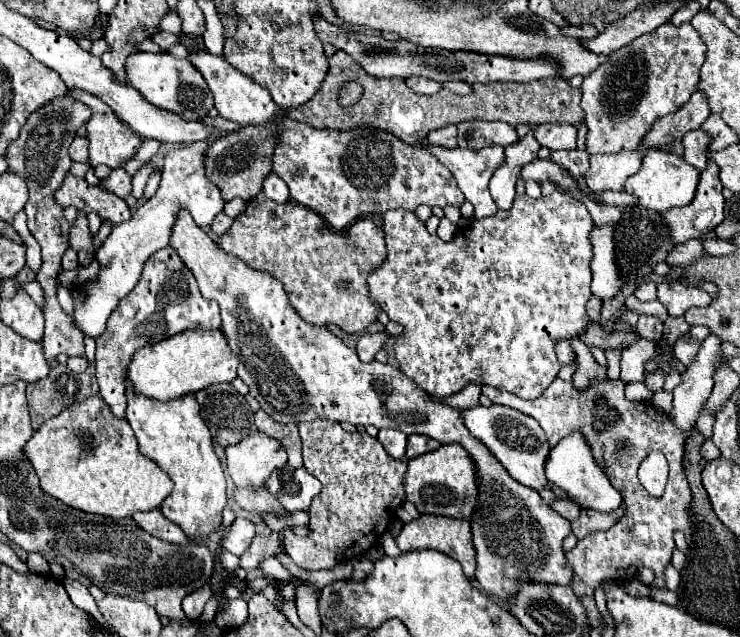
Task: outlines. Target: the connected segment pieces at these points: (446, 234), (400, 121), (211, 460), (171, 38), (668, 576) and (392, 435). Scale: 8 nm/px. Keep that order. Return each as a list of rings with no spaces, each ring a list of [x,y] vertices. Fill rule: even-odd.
[[[442,218],[442,220],[440,220],[440,226],[438,226],[438,236],[440,236],[444,242],[450,242],[454,234],[456,234],[456,224],[452,224],[448,218]]]
[[[338,50],[330,58],[330,70],[316,92],[316,96],[290,110],[288,116],[292,120],[304,122],[314,128],[332,128],[332,130],[348,130],[354,126],[374,126],[380,130],[388,130],[402,138],[408,144],[422,142],[430,130],[444,128],[448,124],[458,124],[464,120],[500,120],[512,126],[518,124],[572,124],[578,126],[584,122],[584,110],[580,108],[582,92],[572,88],[562,78],[540,78],[532,82],[492,82],[492,84],[472,84],[472,92],[468,96],[458,96],[450,90],[440,90],[432,96],[412,92],[402,78],[374,78],[370,76],[358,62],[348,58],[342,50]],[[358,80],[364,86],[364,96],[354,106],[340,106],[336,96],[338,88],[348,82]]]
[[[126,392],[128,410],[126,418],[132,426],[138,450],[162,468],[174,482],[174,490],[162,502],[162,514],[178,524],[188,538],[210,536],[220,530],[222,508],[226,506],[226,478],[220,458],[214,452],[208,426],[200,418],[200,406],[194,396],[182,396],[176,400],[161,402]]]
[[[160,32],[160,34],[156,34],[154,38],[152,38],[158,46],[162,46],[162,48],[170,48],[170,46],[174,46],[174,44],[178,44],[178,40],[180,40],[180,36],[178,34],[170,34],[170,32]]]
[[[669,564],[664,574],[665,574],[666,587],[669,590],[674,591],[676,593],[680,592],[680,582],[681,582],[680,572],[677,571],[672,566],[672,564]]]
[[[384,428],[378,432],[378,440],[384,446],[384,450],[392,456],[392,458],[404,458],[406,454],[406,434],[402,434],[400,430],[392,430],[392,428]]]

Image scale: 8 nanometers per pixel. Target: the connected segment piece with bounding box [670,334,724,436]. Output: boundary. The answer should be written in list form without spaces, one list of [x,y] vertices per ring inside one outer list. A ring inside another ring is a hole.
[[[708,336],[700,344],[700,352],[696,356],[696,362],[686,368],[682,374],[682,382],[674,388],[674,408],[670,412],[670,418],[676,428],[680,428],[686,434],[692,432],[696,420],[700,418],[704,404],[712,392],[714,380],[714,364],[724,362],[720,354],[720,340],[716,336]]]

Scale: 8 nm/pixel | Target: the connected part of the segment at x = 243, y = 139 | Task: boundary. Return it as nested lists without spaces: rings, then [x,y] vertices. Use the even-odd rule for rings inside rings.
[[[272,124],[240,128],[236,132],[230,132],[226,138],[214,140],[208,146],[204,154],[206,178],[212,184],[220,186],[220,194],[224,196],[224,202],[230,202],[236,196],[250,200],[262,190],[262,182],[272,170],[272,152],[274,152],[274,126]]]

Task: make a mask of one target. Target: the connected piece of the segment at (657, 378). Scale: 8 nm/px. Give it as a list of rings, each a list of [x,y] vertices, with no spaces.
[[[652,372],[652,374],[646,376],[644,382],[646,382],[648,390],[652,390],[652,392],[660,392],[662,386],[664,386],[664,376],[662,376],[662,372]]]

